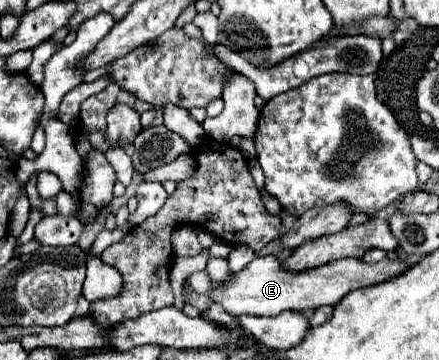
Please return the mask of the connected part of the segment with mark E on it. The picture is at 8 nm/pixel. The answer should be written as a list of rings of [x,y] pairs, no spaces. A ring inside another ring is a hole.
[[[273,255],[255,257],[247,269],[237,273],[225,285],[213,283],[211,293],[199,295],[193,291],[191,303],[199,311],[203,311],[215,301],[215,303],[221,303],[225,307],[225,311],[235,317],[237,315],[279,315],[281,311],[287,311],[287,309],[305,311],[305,309],[317,309],[323,305],[337,305],[353,289],[389,281],[391,277],[399,277],[401,273],[405,273],[409,267],[411,265],[401,259],[395,259],[395,261],[383,259],[375,265],[373,263],[367,265],[361,259],[337,259],[337,261],[331,261],[323,267],[317,267],[317,269],[291,273],[291,271],[283,271],[281,259],[277,259]]]

